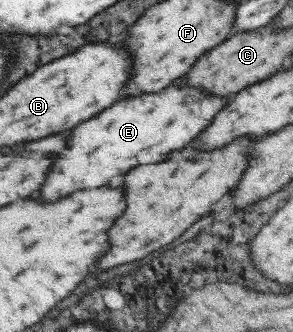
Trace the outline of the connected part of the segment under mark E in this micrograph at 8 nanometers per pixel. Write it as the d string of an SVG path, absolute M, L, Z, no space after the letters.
M177 82L171 83L171 86L155 92L155 94L143 94L143 96L131 96L127 100L119 100L113 106L109 106L107 110L99 112L95 118L89 118L85 122L81 122L79 126L75 126L69 134L69 142L67 148L59 152L59 158L53 162L43 188L39 188L39 200L45 202L53 202L55 198L61 198L63 194L69 194L73 190L85 190L85 188L99 188L103 184L107 184L113 176L119 174L127 174L127 170L131 170L133 166L139 164L155 164L155 162L163 162L167 152L173 152L175 148L181 148L185 144L189 144L209 122L219 110L225 107L231 96L210 95L195 88L181 88Z

